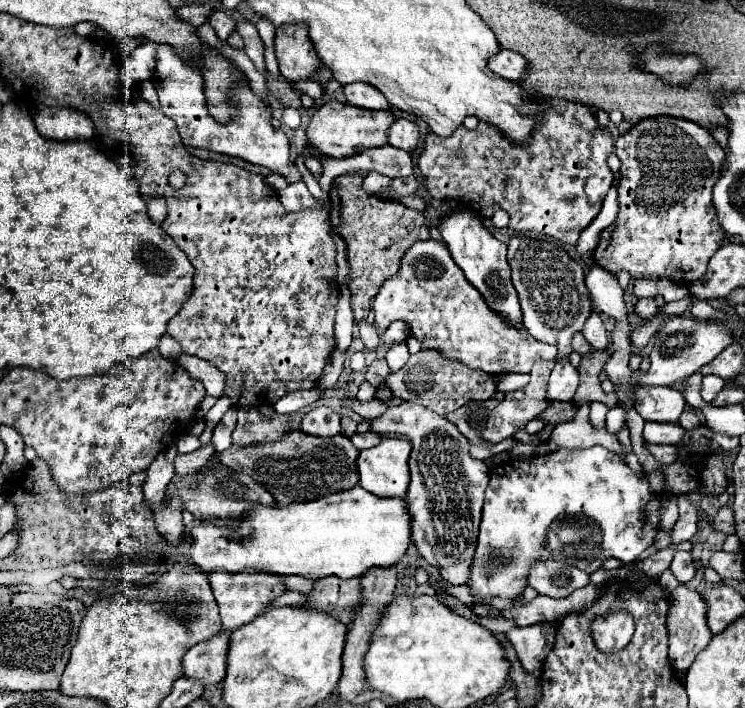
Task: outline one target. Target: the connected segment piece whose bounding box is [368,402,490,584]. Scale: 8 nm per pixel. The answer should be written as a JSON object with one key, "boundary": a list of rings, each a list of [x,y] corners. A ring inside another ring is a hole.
{"boundary":[[[402,402],[368,422],[378,434],[402,432],[410,438],[410,484],[404,500],[412,520],[412,538],[420,554],[428,562],[436,562],[444,580],[450,584],[464,584],[472,564],[490,468],[482,460],[474,460],[470,456],[470,442],[452,422],[418,404]]]}

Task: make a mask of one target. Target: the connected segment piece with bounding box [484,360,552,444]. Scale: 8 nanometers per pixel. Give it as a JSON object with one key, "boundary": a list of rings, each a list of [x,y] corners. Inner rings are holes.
{"boundary":[[[538,360],[530,372],[532,378],[528,386],[508,392],[506,398],[490,412],[488,426],[484,430],[484,438],[488,442],[498,444],[506,438],[512,438],[548,406],[548,366],[552,366],[550,360]]]}

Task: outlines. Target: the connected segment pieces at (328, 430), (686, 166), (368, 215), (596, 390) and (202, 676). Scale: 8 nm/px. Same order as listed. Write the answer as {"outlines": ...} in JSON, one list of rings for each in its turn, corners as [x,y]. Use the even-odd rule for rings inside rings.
{"outlines":[[[[316,406],[302,416],[300,428],[310,436],[334,436],[340,432],[340,416],[330,406]]],[[[656,116],[656,118],[646,118],[646,120],[638,122],[636,126],[632,126],[630,132],[626,132],[624,136],[620,136],[616,140],[616,156],[622,162],[622,166],[620,166],[620,174],[622,176],[620,176],[620,184],[618,184],[618,204],[620,204],[620,210],[618,210],[616,220],[600,236],[600,242],[598,242],[598,246],[594,250],[594,256],[592,256],[594,264],[598,264],[600,268],[608,270],[614,276],[618,276],[620,272],[628,272],[632,278],[652,278],[654,276],[654,278],[668,278],[668,280],[672,280],[672,282],[676,282],[680,286],[692,284],[694,280],[698,280],[706,272],[706,266],[708,266],[712,254],[722,246],[724,240],[728,240],[728,234],[720,226],[716,208],[712,204],[712,188],[714,188],[714,184],[722,176],[722,168],[726,164],[726,152],[718,146],[718,142],[714,140],[714,136],[706,128],[702,128],[702,126],[698,126],[698,124],[690,122],[690,120],[682,120],[682,118]]],[[[344,174],[334,180],[330,190],[332,210],[330,224],[338,236],[344,238],[348,250],[348,266],[350,266],[350,290],[352,290],[352,312],[354,322],[358,324],[368,316],[370,300],[376,296],[382,282],[394,276],[400,268],[400,260],[414,242],[430,238],[428,224],[422,212],[412,210],[400,202],[378,200],[372,194],[362,192],[362,178],[366,174]]],[[[604,350],[592,352],[590,356],[582,356],[580,368],[578,368],[580,382],[575,393],[574,401],[578,406],[600,400],[606,402],[608,408],[614,408],[614,404],[618,402],[614,394],[606,394],[600,388],[600,372],[606,366],[606,360],[610,358],[610,354]]],[[[220,632],[208,642],[192,646],[182,660],[184,676],[204,686],[222,682],[222,676],[226,674],[226,648],[228,648],[226,632]]]]}

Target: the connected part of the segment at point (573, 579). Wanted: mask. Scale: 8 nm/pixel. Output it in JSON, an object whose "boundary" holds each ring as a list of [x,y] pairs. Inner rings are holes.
{"boundary":[[[544,562],[532,566],[528,584],[538,594],[546,594],[552,598],[566,598],[574,590],[590,584],[590,574],[564,562]]]}

